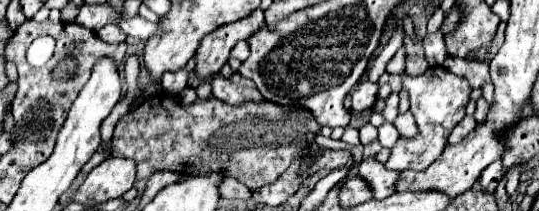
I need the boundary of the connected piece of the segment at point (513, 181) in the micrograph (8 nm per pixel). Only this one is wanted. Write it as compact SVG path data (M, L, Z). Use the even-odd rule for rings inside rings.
M522 165L512 167L512 169L510 169L510 173L506 173L506 191L508 191L508 195L514 195L514 193L518 191L520 175L522 175Z

